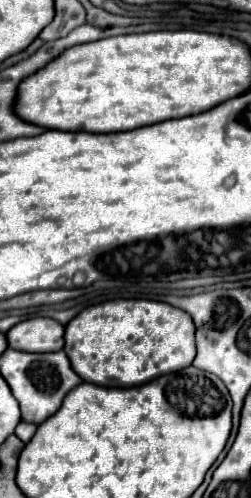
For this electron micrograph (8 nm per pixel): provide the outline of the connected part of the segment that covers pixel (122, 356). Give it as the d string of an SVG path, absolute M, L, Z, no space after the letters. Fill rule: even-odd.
M116 298L116 300L106 300L100 304L88 306L66 324L64 340L66 340L64 352L66 352L74 372L78 372L78 376L82 376L82 380L100 384L100 386L116 386L116 388L140 386L158 376L182 370L182 368L190 366L196 356L192 318L186 312L182 312L180 308L174 308L174 306L170 306L166 302L158 302L158 300Z

